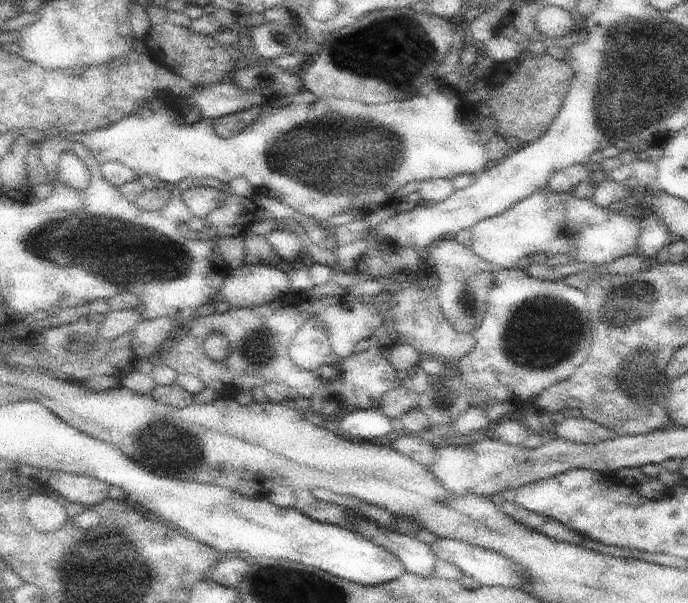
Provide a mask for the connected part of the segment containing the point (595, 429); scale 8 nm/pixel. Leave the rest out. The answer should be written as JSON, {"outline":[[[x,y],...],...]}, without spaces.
{"outline":[[[584,416],[580,418],[566,418],[562,422],[555,422],[551,435],[567,439],[576,443],[596,444],[600,440],[616,438],[616,432],[596,424]]]}

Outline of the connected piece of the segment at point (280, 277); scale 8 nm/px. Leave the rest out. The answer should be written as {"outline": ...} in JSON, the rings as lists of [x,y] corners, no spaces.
{"outline":[[[244,264],[226,276],[219,298],[235,308],[261,306],[289,294],[290,286],[291,279],[278,268]]]}

